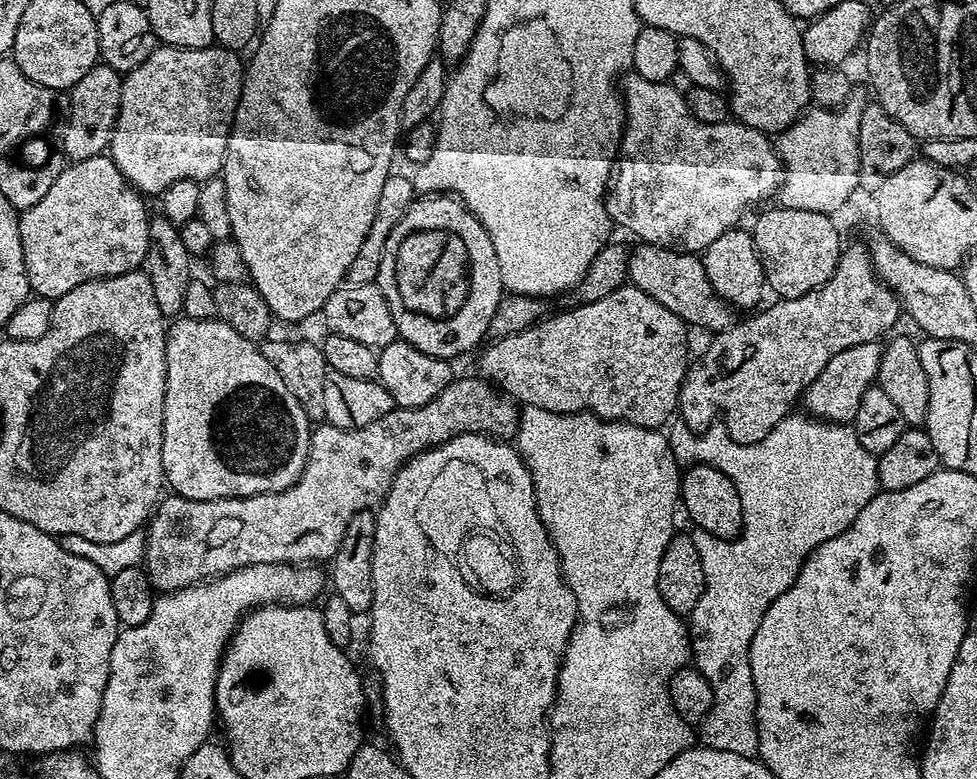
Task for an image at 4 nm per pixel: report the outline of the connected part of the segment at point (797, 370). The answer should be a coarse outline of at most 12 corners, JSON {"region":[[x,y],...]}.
{"region":[[863,243],[684,373],[689,433],[762,442],[902,316]]}

